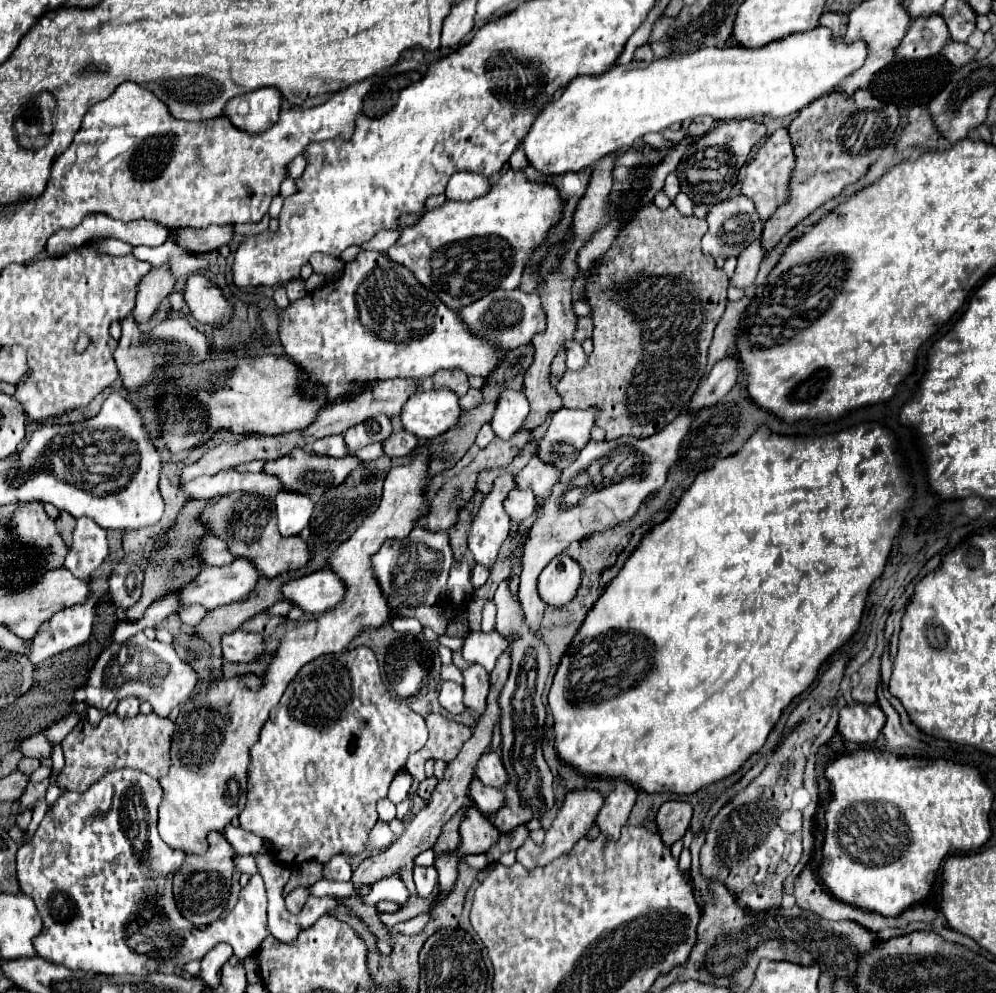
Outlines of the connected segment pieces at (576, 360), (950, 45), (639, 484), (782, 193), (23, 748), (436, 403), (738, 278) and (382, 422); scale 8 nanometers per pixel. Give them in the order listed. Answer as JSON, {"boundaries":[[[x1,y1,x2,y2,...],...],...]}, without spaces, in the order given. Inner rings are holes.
{"boundaries":[[[571,339,569,343,563,343,563,347,565,347,565,353,567,353,567,367,571,371,581,369,585,365,585,361,587,361,587,355,585,355,583,347,575,339]],[[947,41,945,47,941,49,941,55,945,59,949,59,955,67,961,67,961,65,973,61,975,59,975,53,977,51,973,47,969,47,967,43,957,43,957,41]],[[685,411,669,427,649,439,621,437,615,441,589,441,575,463,561,471,561,479,551,487,551,495,539,503,541,513,531,525,529,537,523,543,519,597,523,603,525,619,533,631,541,627,541,617,545,611,545,603,537,595,537,577,545,565,561,551,567,551,573,541,581,541,587,535,607,531,615,527,615,523,631,519,645,497,663,487,669,467,677,461,679,443,687,435,691,421,693,415],[569,491,579,491,579,501,575,505,561,507]],[[787,129,773,131,765,139,765,143,757,149,757,153,751,157,751,161,747,165,745,181,741,185,741,193,755,203,755,209,757,209,761,221,767,221,775,213,775,209,783,201,787,201,787,185,789,185,789,179,791,179,793,161,795,161,795,155,793,155,793,147,791,147]],[[37,733,37,735,31,735,31,737,23,739,19,743,19,751,25,757,35,757,35,759,51,757,51,745,49,745,49,741,45,739,43,733]],[[449,389,415,391,401,409,401,423,405,431,429,441,451,429,463,415,457,405,457,395]],[[757,237,753,243,749,243,749,247,745,251,741,251,739,255,739,263,735,269,735,275,731,277,731,283,745,289,749,287,759,271,759,263,763,259,763,251,761,251,761,237]],[[377,415,373,419,367,419,347,429,345,441,347,441,349,451,355,451,369,443,381,443,389,435,391,435,391,419,387,415]]]}

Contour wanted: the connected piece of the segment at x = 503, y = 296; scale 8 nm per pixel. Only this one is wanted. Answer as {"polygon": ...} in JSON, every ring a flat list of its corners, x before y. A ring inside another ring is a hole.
{"polygon":[[521,289,493,291,493,293,485,295,483,299,461,309,459,315,475,335,493,339,505,351,513,349,513,347,529,345,533,335,545,331,545,311,541,311,541,297,539,297,537,289,531,293,525,293]]}

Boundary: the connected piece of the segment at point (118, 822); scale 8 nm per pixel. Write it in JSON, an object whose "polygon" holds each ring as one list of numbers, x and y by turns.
{"polygon":[[117,769,117,771,105,773,101,779,97,779,97,783,93,783,93,787,89,787,85,793,77,793,77,791,63,793,59,797,57,805,51,811,47,811,45,819,41,821,41,825,35,831,35,837,27,845,21,845,19,851,17,851,17,881,19,881,19,887,27,897,31,897,35,901,37,911,39,911,39,915,43,919,41,935,37,935,37,939,33,939,33,947,35,947,37,955,41,955,41,957,45,957,45,959,49,959,53,963,65,965,69,969,85,969,85,971,97,971,97,973,109,973,109,975,149,973,149,967,155,967,159,973,177,973,177,975,181,975,183,965,187,961,201,959,219,941,229,943,233,947,233,951,235,951,235,957,239,957,239,959,251,957,257,951,261,941,269,935,267,933,267,893,265,893,263,877,259,873,255,873,249,879,247,887,241,889,239,901,233,907,233,911,225,919,215,919,211,925,207,925,207,929,193,927,187,919,183,919,183,915,175,907,173,893,171,893,171,879,173,879,175,871,179,871,179,867,183,865,185,853,181,849,169,847,157,833,157,809,159,809,161,799,163,799,163,791,161,791,159,783,153,777,149,777,149,775,145,775,143,771,137,771,137,769]]}

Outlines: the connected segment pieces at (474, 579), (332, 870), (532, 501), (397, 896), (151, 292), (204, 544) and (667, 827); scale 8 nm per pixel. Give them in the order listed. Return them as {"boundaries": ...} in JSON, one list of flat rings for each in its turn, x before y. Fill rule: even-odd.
{"boundaries":[[[475,563,475,567,473,567,473,575,471,575,471,585,473,585,473,589,483,587,485,581,487,581,487,577,489,577,489,573,491,573,489,567,481,567,479,563]],[[335,855,325,867,323,867,323,875,325,879,335,879,335,881,349,881,351,879,351,863,347,857,343,855]],[[513,489,505,499,505,509,513,521,525,521,537,507,537,499,531,489]],[[398,875,382,879,373,885,371,893,362,899,366,905,376,905,379,901,394,901,403,906,410,898,410,893]],[[167,265,149,271,149,275,141,281,137,291,137,303,133,309,133,317,137,319,137,323,149,323,159,303,173,291,175,281,177,277,171,273]],[[205,535,197,547,197,557,203,565,229,565,233,561,233,555,229,553,229,547,225,541,221,541,215,535]],[[667,801,661,805,655,823,657,823,657,833,661,835,667,847,671,847,675,841,679,841,685,835,685,831,689,829,691,813,693,809,689,803]]]}

